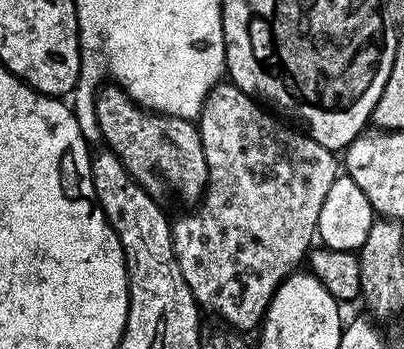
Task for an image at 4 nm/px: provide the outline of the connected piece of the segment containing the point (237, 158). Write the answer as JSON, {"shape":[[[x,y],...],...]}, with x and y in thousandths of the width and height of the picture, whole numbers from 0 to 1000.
{"shape":[[[540,244],[530,249],[522,269],[517,269],[515,289],[507,292],[507,309],[500,312],[493,344],[493,372],[507,447],[512,450],[512,484],[517,487],[517,533],[510,536],[502,579],[495,585],[495,593],[500,590],[498,605],[483,607],[480,616],[458,616],[450,628],[431,625],[423,639],[433,736],[443,748],[443,771],[483,851],[490,883],[505,885],[510,894],[515,894],[512,888],[530,891],[542,911],[559,914],[577,937],[631,934],[629,940],[634,940],[653,917],[666,862],[676,854],[681,831],[681,811],[656,799],[644,759],[626,754],[626,731],[616,719],[725,719],[730,739],[752,745],[760,722],[780,696],[785,648],[790,645],[790,610],[800,590],[802,567],[809,564],[812,542],[819,539],[822,524],[839,504],[839,467],[837,458],[834,467],[824,458],[832,456],[827,436],[812,433],[800,415],[790,415],[790,404],[772,398],[752,372],[735,370],[738,375],[723,375],[710,355],[693,352],[681,332],[663,330],[653,312],[658,315],[629,275],[601,266],[582,246]]]}

